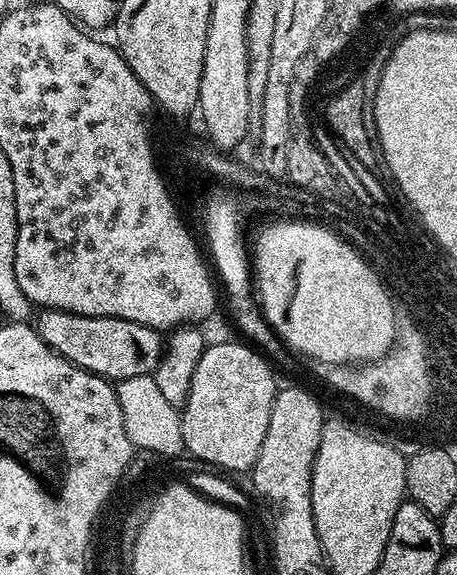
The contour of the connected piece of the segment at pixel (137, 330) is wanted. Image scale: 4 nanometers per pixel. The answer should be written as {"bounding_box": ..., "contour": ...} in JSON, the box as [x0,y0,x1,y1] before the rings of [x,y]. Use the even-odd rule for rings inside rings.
{"bounding_box":[33,307,165,381],"contour":[[[49,307],[34,316],[33,326],[59,355],[108,381],[152,374],[165,350],[160,332],[137,321],[125,321],[108,315],[78,315]]]}

